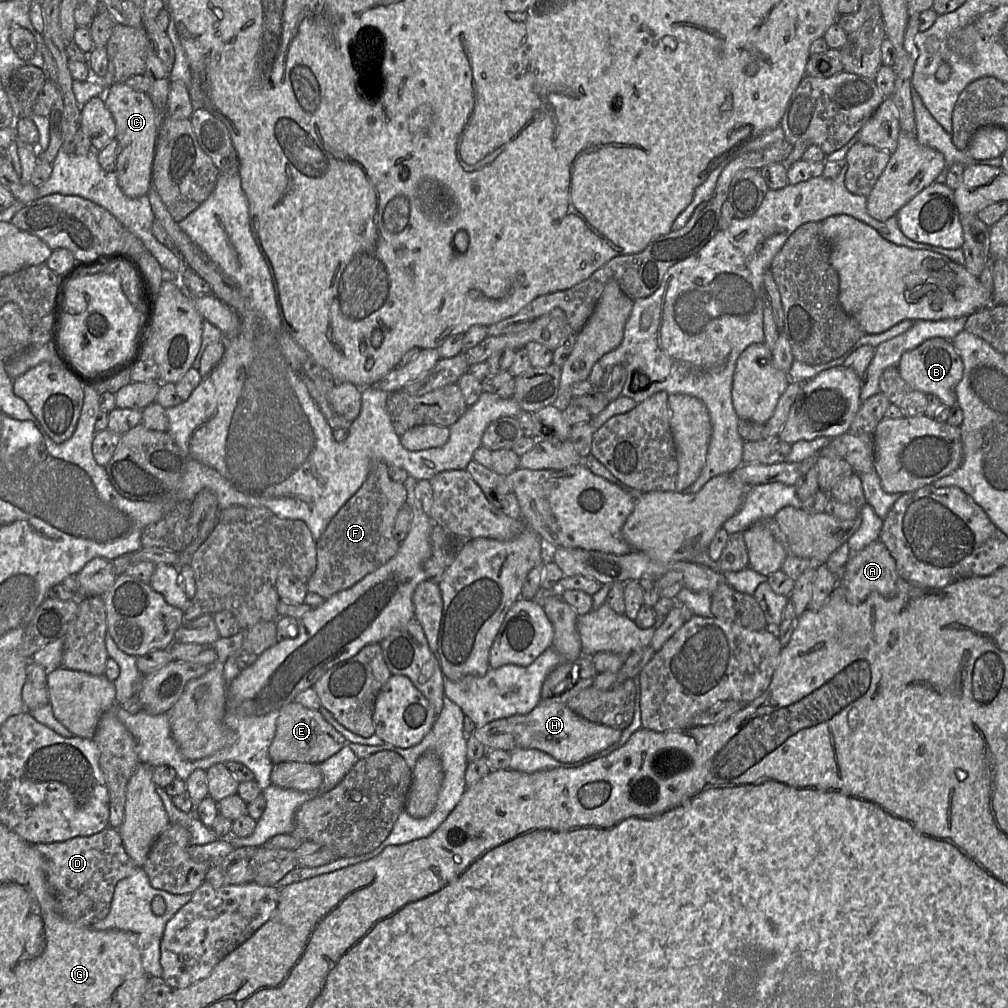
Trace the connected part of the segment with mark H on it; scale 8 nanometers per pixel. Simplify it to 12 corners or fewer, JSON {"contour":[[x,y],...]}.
{"contour":[[555,700],[476,727],[487,749],[543,751],[571,763],[621,731]]}

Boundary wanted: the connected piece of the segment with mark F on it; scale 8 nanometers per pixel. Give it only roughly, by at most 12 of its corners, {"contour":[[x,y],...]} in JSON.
{"contour":[[374,462],[317,540],[326,600],[389,561],[407,496]]}

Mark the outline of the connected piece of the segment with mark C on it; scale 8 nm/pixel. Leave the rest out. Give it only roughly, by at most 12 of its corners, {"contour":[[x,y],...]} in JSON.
{"contour":[[123,82],[102,100],[120,145],[118,185],[151,187],[160,113]]}

